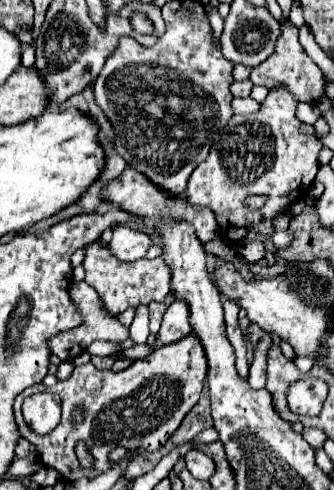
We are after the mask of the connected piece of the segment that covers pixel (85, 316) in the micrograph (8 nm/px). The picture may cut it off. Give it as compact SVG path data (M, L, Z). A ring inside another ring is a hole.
M72 282L68 296L70 296L72 304L76 306L78 314L82 316L82 322L80 322L76 328L58 332L58 336L52 336L52 338L48 340L50 350L52 350L60 360L72 360L72 358L76 358L76 356L82 354L82 352L88 348L88 344L92 344L94 340L122 342L122 340L128 338L128 328L122 326L116 318L112 318L112 316L104 310L104 306L100 304L100 296L96 296L96 292L94 292L92 286L88 286L86 282Z

